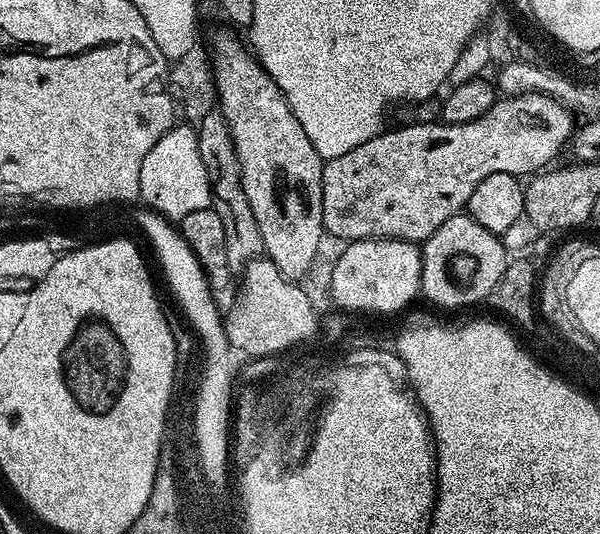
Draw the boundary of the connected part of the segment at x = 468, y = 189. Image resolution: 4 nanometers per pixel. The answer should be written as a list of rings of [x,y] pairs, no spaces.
[[[517,93],[496,100],[494,107],[490,107],[490,111],[486,111],[486,115],[482,115],[470,123],[458,123],[457,125],[449,125],[447,123],[439,123],[440,125],[404,125],[401,129],[390,130],[391,128],[389,128],[387,131],[382,131],[374,139],[362,143],[362,147],[354,147],[354,151],[346,151],[346,155],[338,155],[334,159],[325,161],[324,170],[322,171],[322,219],[324,220],[324,232],[329,238],[337,237],[340,243],[365,241],[368,237],[393,237],[399,241],[423,243],[428,240],[430,235],[434,235],[434,231],[438,231],[438,227],[442,227],[442,223],[446,223],[446,219],[450,219],[467,206],[470,195],[474,195],[474,191],[478,187],[478,183],[482,183],[482,179],[486,179],[490,175],[498,175],[499,173],[524,179],[529,175],[535,175],[547,170],[555,162],[552,160],[563,149],[565,152],[566,146],[572,140],[574,132],[572,116],[574,116],[574,113],[569,106],[564,105],[560,101],[555,101],[553,97],[548,97],[545,93]]]

